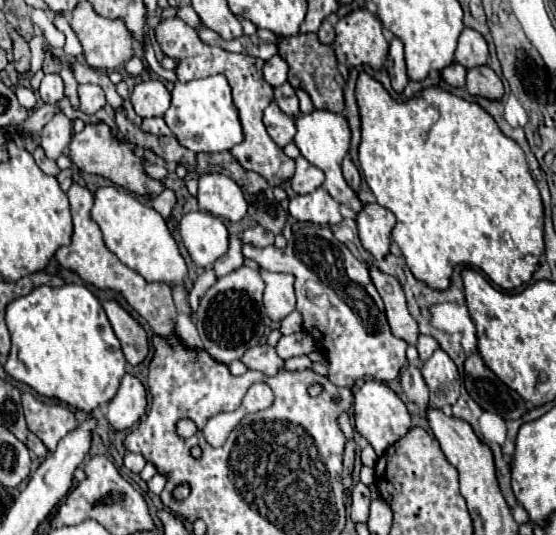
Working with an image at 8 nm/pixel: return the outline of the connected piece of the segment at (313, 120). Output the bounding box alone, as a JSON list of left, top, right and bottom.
[294,111,366,213]

